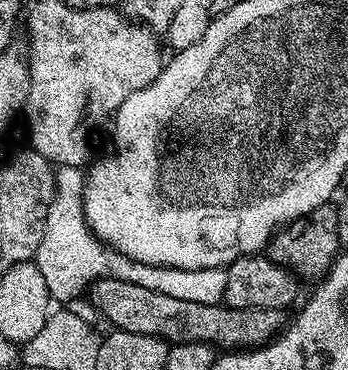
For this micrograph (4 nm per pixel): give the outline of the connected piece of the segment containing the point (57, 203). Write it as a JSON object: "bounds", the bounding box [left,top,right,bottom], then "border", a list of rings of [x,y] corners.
{"bounds":[34,166,226,305],"border":[[[57,166],[54,178],[54,202],[48,211],[48,219],[44,227],[44,239],[40,239],[40,247],[36,251],[34,261],[47,280],[51,298],[58,303],[70,303],[74,296],[87,283],[93,283],[99,277],[115,277],[136,283],[136,287],[148,287],[148,291],[164,291],[164,295],[172,295],[172,299],[189,299],[191,303],[217,305],[226,295],[226,270],[221,269],[164,269],[161,265],[145,265],[139,261],[131,261],[123,253],[119,253],[99,241],[86,224],[82,193],[86,189],[82,169]]]}

